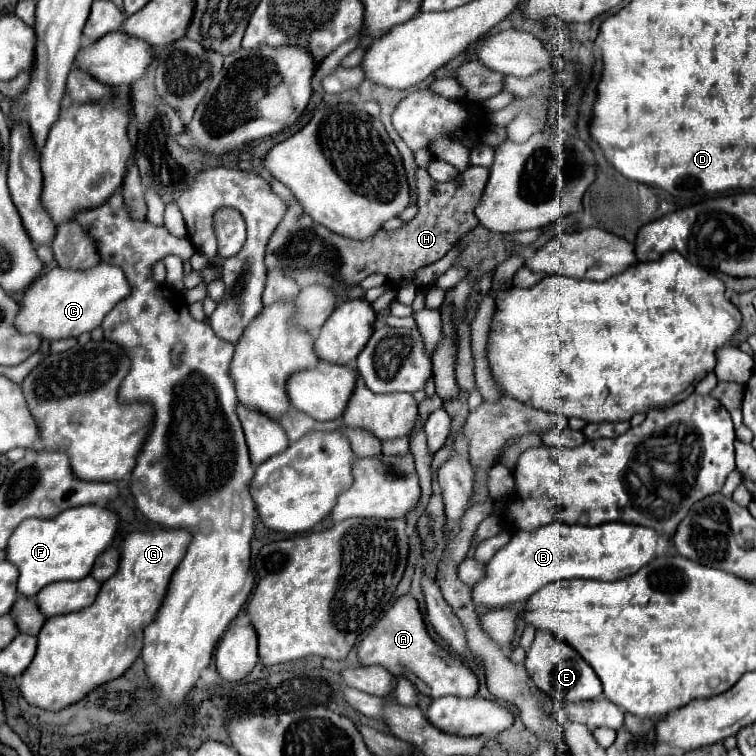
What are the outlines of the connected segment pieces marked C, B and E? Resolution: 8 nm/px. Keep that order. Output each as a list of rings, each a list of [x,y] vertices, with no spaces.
[[[99,263],[89,271],[69,271],[53,267],[39,275],[23,293],[19,313],[15,317],[15,329],[23,335],[39,335],[41,339],[57,341],[91,333],[103,323],[103,317],[129,295],[129,283],[125,273],[117,265]]]
[[[553,521],[535,531],[517,531],[511,541],[501,547],[487,563],[485,577],[479,579],[471,589],[471,597],[475,605],[501,609],[529,599],[541,587],[561,579],[625,579],[657,555],[671,555],[671,537],[657,535],[647,527],[627,523],[603,523],[597,527],[585,527]]]
[[[539,631],[535,635],[535,641],[533,641],[531,649],[527,651],[525,669],[527,669],[533,685],[541,693],[545,693],[557,701],[577,703],[577,701],[599,699],[603,695],[601,681],[593,675],[593,669],[573,651],[573,647],[553,639],[553,635],[549,635],[549,631]]]

